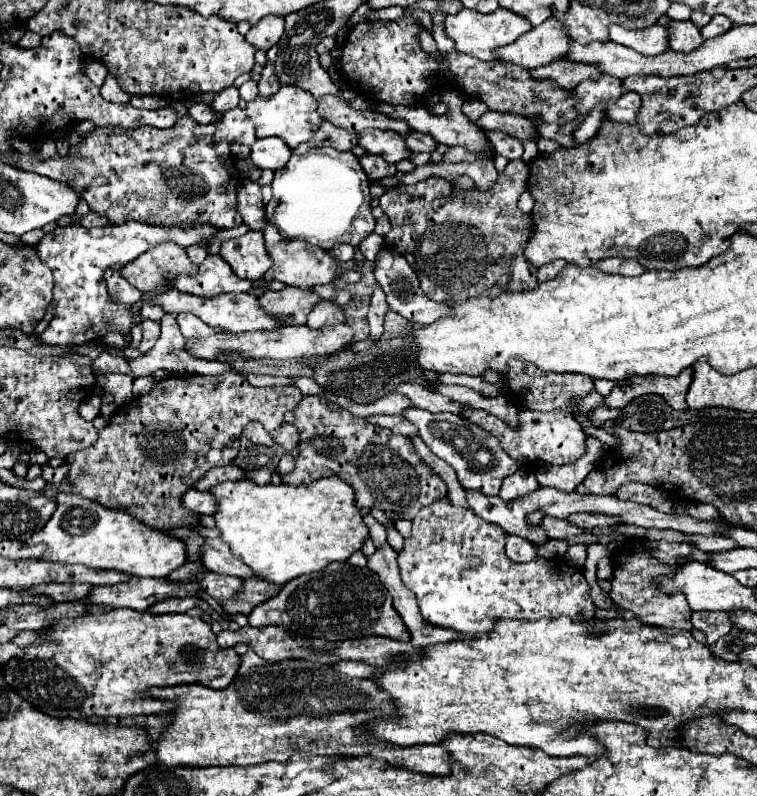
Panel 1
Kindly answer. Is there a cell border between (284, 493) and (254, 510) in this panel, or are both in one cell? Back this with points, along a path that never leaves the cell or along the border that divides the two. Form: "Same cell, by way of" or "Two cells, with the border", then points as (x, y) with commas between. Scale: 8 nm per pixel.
Same cell, by way of (267, 494)

